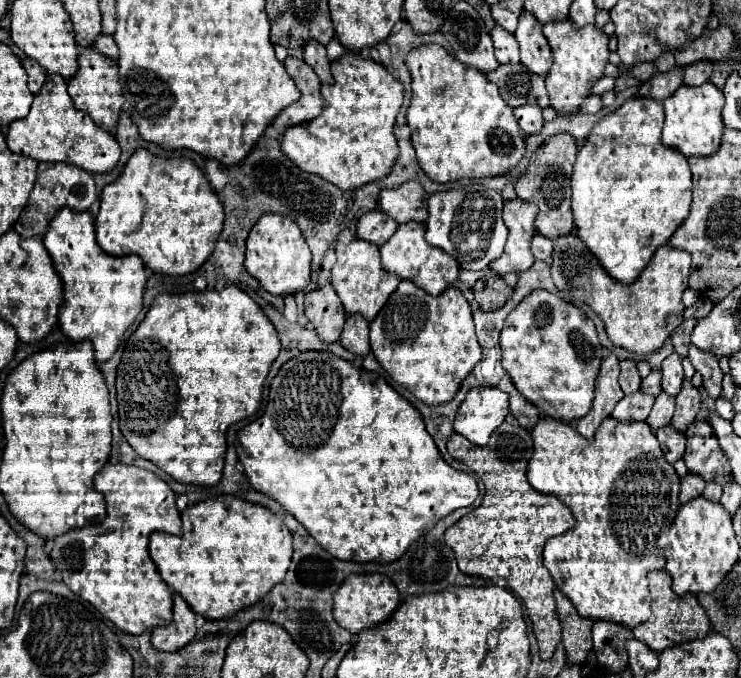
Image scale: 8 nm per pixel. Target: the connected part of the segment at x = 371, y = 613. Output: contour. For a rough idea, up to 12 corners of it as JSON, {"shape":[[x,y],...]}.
{"shape":[[350,575],[334,619],[358,635],[388,621],[402,599],[386,575]]}

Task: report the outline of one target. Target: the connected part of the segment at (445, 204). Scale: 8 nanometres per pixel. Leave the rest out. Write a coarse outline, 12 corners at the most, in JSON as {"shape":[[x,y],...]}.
{"shape":[[494,189],[428,199],[426,241],[486,269],[508,229]]}

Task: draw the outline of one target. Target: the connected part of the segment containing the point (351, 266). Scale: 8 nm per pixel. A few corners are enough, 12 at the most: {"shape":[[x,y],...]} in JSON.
{"shape":[[354,239],[336,247],[332,287],[348,315],[372,321],[400,279],[380,251]]}

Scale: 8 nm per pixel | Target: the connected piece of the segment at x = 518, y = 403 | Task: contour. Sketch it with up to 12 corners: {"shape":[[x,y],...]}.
{"shape":[[518,391],[510,393],[510,413],[524,429],[534,429],[542,413]]}

